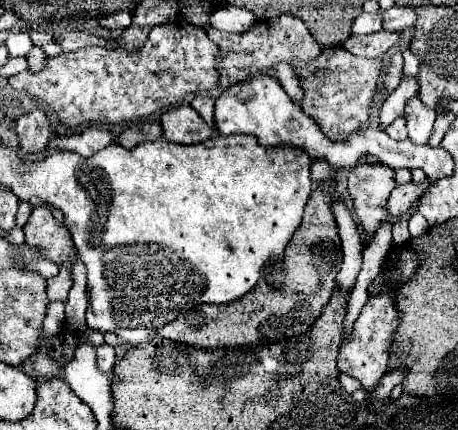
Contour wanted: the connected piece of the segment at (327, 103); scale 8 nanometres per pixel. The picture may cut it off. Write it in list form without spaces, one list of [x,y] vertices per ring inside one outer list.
[[[341,46],[325,48],[315,60],[305,66],[299,66],[295,72],[299,76],[299,84],[305,90],[303,112],[317,122],[321,132],[331,140],[345,140],[347,134],[367,126],[369,108],[373,94],[377,90],[381,60],[367,60],[351,56]]]

